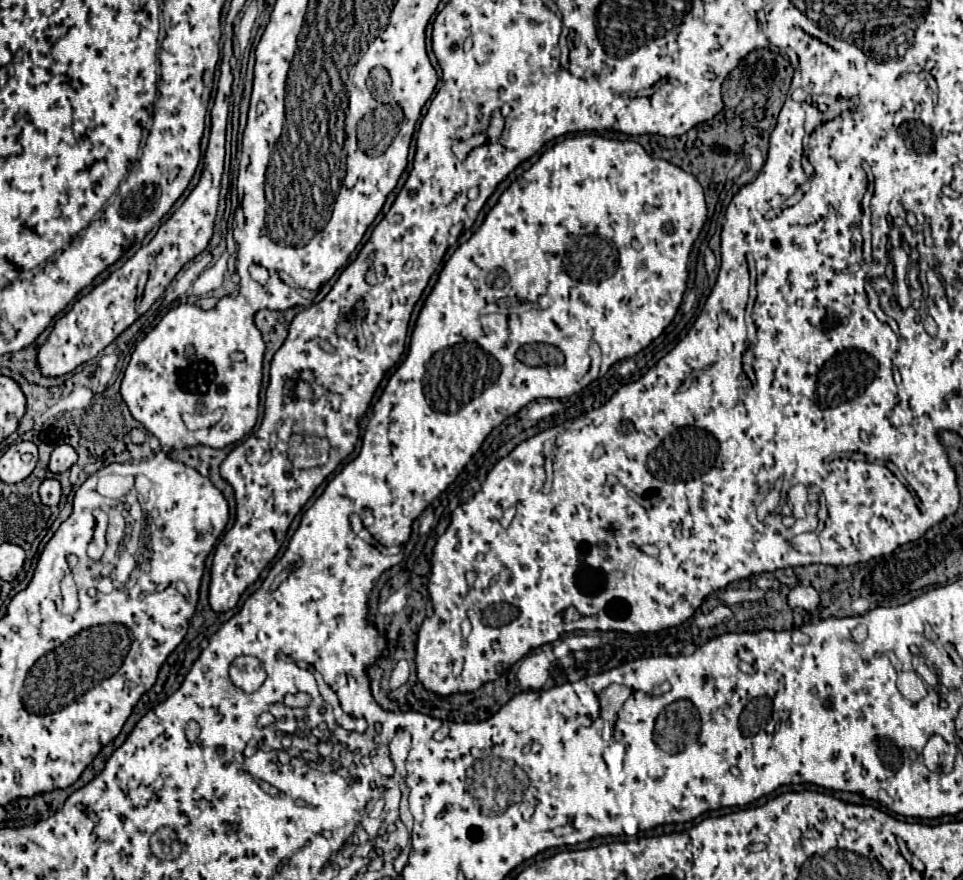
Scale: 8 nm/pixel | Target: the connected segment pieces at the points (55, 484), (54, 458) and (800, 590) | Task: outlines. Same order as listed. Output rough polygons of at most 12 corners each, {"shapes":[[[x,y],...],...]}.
{"shapes":[[[46,478],[40,486],[40,498],[56,508],[62,492],[60,482]],[[56,446],[48,468],[60,474],[76,462],[76,450]],[[796,586],[788,594],[792,608],[814,610],[820,602],[812,586]]]}

